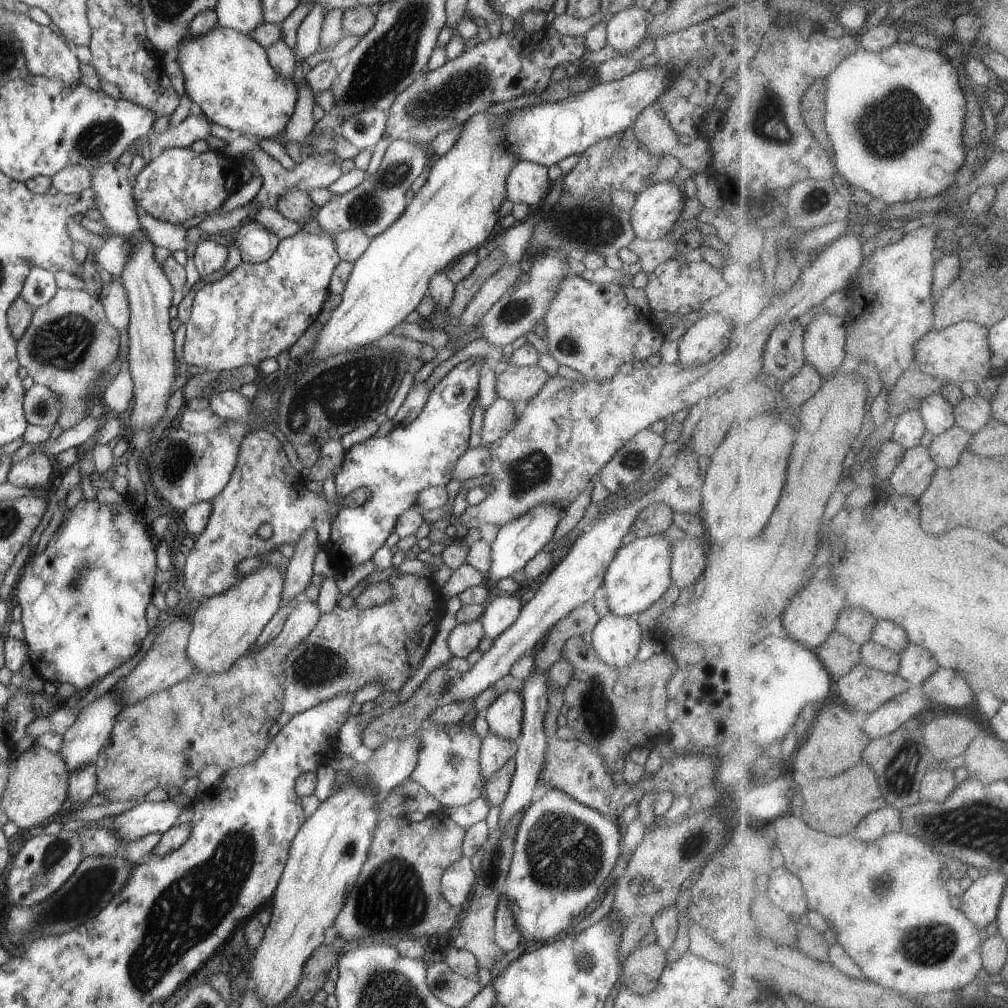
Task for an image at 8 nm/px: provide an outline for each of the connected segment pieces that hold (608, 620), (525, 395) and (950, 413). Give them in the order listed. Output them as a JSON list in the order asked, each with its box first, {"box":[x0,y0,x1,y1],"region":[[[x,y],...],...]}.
[{"box":[590,616,642,668],"region":[[[603,616],[590,632],[597,657],[614,668],[624,668],[637,658],[642,632],[635,616]]]},{"box":[497,364,551,404],"region":[[[512,364],[497,378],[497,393],[500,397],[526,404],[542,390],[551,376],[540,366],[517,367]]]},{"box":[920,394,958,435],"region":[[[943,394],[930,395],[920,408],[927,427],[934,435],[941,435],[958,425],[956,406]]]}]

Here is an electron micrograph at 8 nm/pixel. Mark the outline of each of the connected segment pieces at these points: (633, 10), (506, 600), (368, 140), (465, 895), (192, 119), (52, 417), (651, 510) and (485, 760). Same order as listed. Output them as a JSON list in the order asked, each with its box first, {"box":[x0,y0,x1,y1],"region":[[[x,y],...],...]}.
[{"box":[606,7,647,53],"region":[[[626,7],[606,19],[607,39],[615,53],[626,53],[640,46],[647,36],[645,10],[640,7]]]},{"box":[479,593,523,639],"region":[[[520,593],[512,596],[493,594],[492,600],[479,618],[482,621],[485,637],[495,639],[508,630],[521,613],[523,604]]]},{"box":[337,108,387,149],"region":[[[375,108],[357,112],[337,128],[338,134],[358,148],[373,149],[384,138],[387,115],[387,112]]]},{"box":[441,857,476,910],"region":[[[470,857],[456,861],[441,878],[441,891],[452,908],[458,910],[473,893],[476,871],[472,869]]]},{"box":[144,113,212,152],"region":[[[190,113],[177,128],[168,128],[160,132],[149,132],[144,144],[153,146],[156,152],[170,147],[190,148],[196,140],[205,140],[211,136],[212,125],[209,118],[200,113]]]},{"box":[23,383,63,426],"region":[[[34,383],[25,392],[23,407],[30,425],[54,426],[63,409],[63,402],[44,385]]]},{"box":[629,502,673,537],"region":[[[652,502],[645,506],[629,528],[634,536],[645,537],[654,533],[664,533],[673,523],[673,510],[666,503]]]},{"box":[479,732,516,781],"region":[[[493,732],[487,733],[481,742],[479,756],[483,779],[487,781],[495,772],[498,772],[515,756],[516,751],[516,740],[509,741],[496,736]]]}]

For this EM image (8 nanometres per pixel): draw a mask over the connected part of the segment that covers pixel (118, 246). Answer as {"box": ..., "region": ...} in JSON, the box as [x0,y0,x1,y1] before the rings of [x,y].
{"box":[95,235,133,277],"region":[[[118,235],[108,239],[104,246],[95,251],[98,266],[114,277],[120,275],[133,255],[133,248],[125,236]]]}

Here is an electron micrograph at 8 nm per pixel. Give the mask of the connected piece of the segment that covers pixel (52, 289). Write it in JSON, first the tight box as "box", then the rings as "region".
{"box":[20,266,58,309],"region":[[[34,266],[24,281],[20,296],[37,309],[50,302],[58,289],[52,271]]]}

